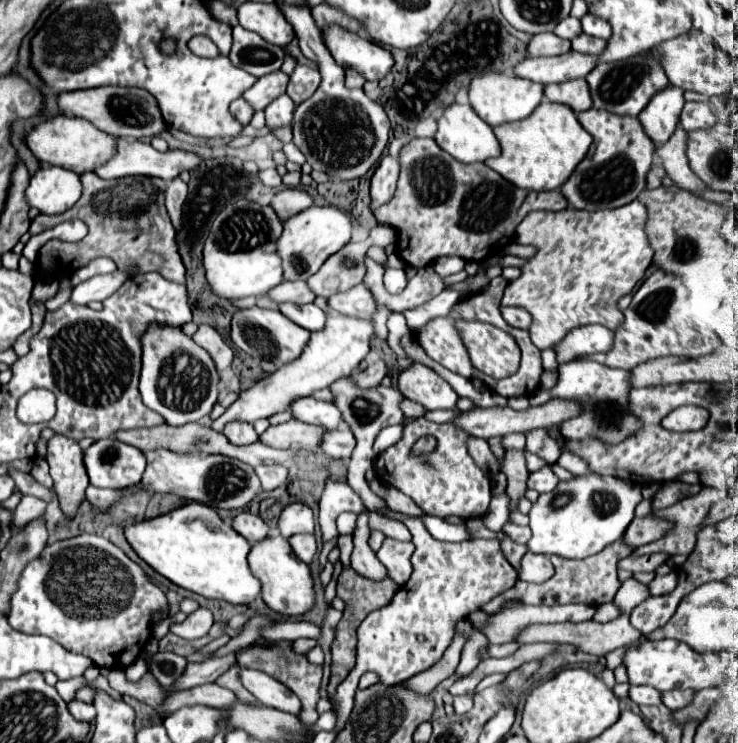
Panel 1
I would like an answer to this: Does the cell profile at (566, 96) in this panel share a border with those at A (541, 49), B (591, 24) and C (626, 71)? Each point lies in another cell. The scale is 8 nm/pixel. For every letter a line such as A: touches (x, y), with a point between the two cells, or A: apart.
A: apart
B: apart
C: touches (588, 91)

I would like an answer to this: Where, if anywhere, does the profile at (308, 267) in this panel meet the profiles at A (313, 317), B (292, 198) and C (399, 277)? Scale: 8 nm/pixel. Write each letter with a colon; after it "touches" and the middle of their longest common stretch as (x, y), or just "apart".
A: apart
B: touches (298, 212)
C: apart

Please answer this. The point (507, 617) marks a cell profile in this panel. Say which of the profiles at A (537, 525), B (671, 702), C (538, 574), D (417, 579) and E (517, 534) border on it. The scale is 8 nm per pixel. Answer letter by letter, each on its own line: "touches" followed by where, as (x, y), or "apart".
A: apart
B: apart
C: apart
D: touches (472, 612)
E: apart

